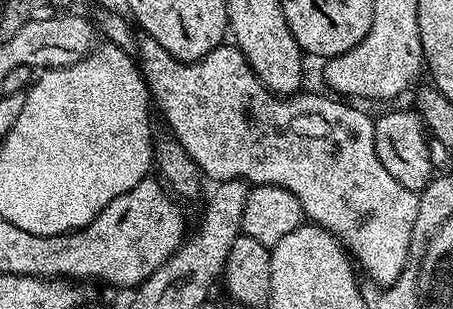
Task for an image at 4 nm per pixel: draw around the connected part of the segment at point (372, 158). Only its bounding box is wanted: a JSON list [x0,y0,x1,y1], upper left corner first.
[135,35,419,286]

